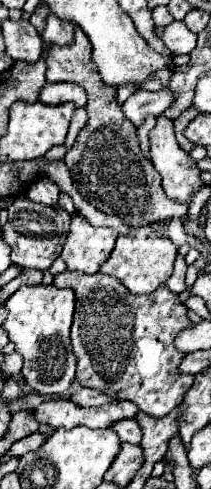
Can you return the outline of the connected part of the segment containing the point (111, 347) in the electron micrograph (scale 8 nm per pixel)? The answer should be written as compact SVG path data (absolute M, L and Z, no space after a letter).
M63 271L53 279L55 287L69 287L75 291L77 305L75 305L75 317L71 327L71 347L77 357L77 381L83 387L99 389L103 393L115 393L121 401L135 403L143 413L151 417L165 417L171 413L177 405L183 403L183 397L187 389L193 385L195 375L183 375L179 371L179 363L185 357L185 353L177 353L175 349L175 337L191 327L191 321L187 319L187 307L179 301L175 293L167 289L167 285L159 285L155 293L147 295L133 295L127 291L127 287L103 273L79 273L79 271Z

